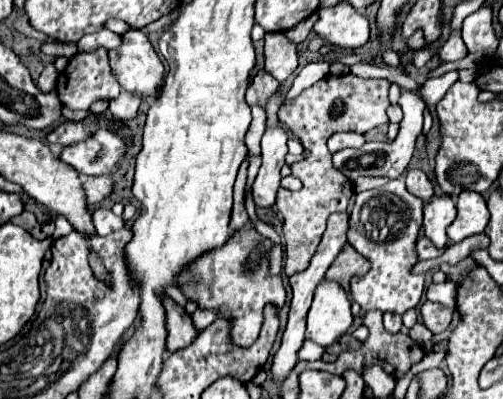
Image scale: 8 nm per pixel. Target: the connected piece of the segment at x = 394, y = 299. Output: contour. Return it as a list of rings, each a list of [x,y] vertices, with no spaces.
[[[391,179],[381,189],[371,189],[357,193],[355,207],[349,219],[349,245],[353,245],[363,257],[371,261],[371,271],[351,281],[353,299],[363,311],[379,309],[403,315],[413,309],[423,293],[425,277],[413,275],[411,265],[417,263],[415,257],[415,237],[421,229],[423,201],[409,195],[401,179]]]

